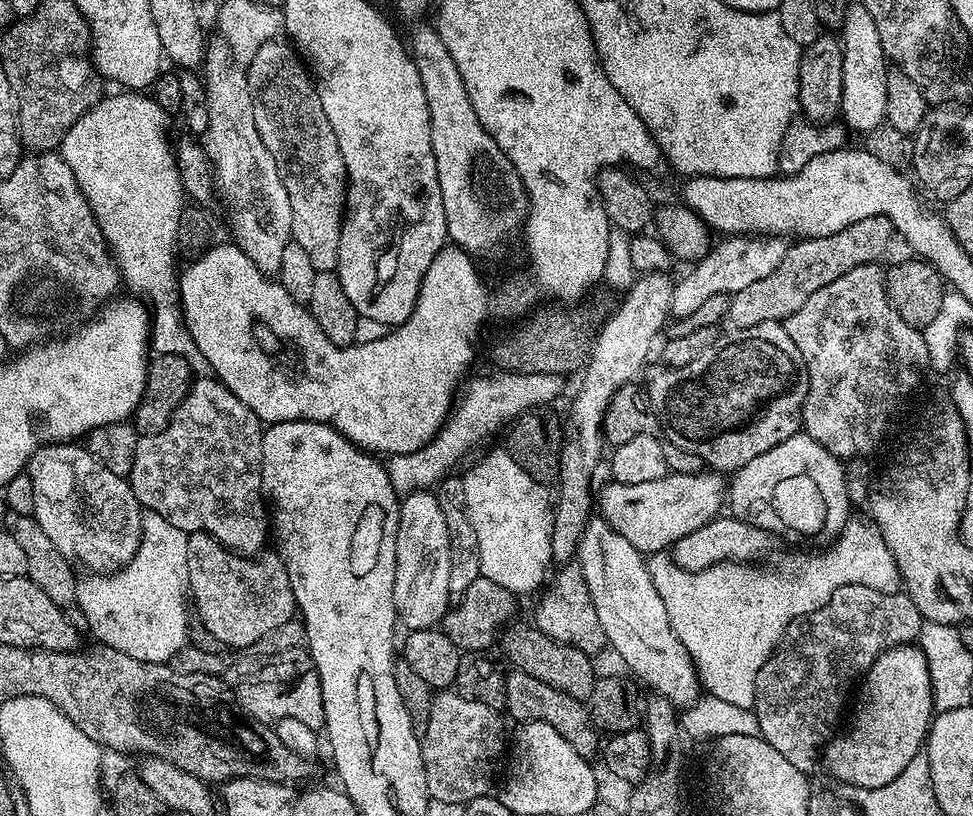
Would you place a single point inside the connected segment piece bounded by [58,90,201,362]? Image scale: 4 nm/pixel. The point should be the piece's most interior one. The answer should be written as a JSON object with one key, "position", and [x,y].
{"position":[119,153]}

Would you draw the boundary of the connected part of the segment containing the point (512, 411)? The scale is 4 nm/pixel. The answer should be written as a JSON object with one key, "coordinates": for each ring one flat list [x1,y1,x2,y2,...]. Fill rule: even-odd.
{"coordinates":[[497,371,494,376,486,376,472,381,461,391,459,398,455,401,453,409,445,420,443,426,436,432,436,436,430,443,410,454,400,454,387,457,385,468,391,485,394,486,397,495,405,496,411,492,427,491,440,483,453,468,472,448,480,443,487,435,492,435,500,426,501,428,511,423,523,412,529,410,540,410,543,404,548,404,556,396,557,377,550,373,518,373]]}

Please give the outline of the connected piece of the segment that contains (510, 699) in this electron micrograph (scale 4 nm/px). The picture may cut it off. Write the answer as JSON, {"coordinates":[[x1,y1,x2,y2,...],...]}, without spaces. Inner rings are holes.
{"coordinates":[[519,670,509,671,506,676,506,702,504,703,506,712,516,719,516,722,546,722,546,726,554,726,570,746,580,756,592,758,597,755,602,744,602,736,595,724,592,723,591,711,586,707,585,701,570,698,570,694,562,694,562,690,554,690,546,682,538,682,530,674]]}

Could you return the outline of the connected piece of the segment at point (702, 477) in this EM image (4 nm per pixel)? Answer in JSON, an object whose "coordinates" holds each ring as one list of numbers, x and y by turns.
{"coordinates":[[712,470,694,474,672,472,654,482,617,484,608,482,598,492,598,512,609,526,618,530,630,546,645,554,660,554,671,549,682,538,721,515,726,504,726,480]]}

